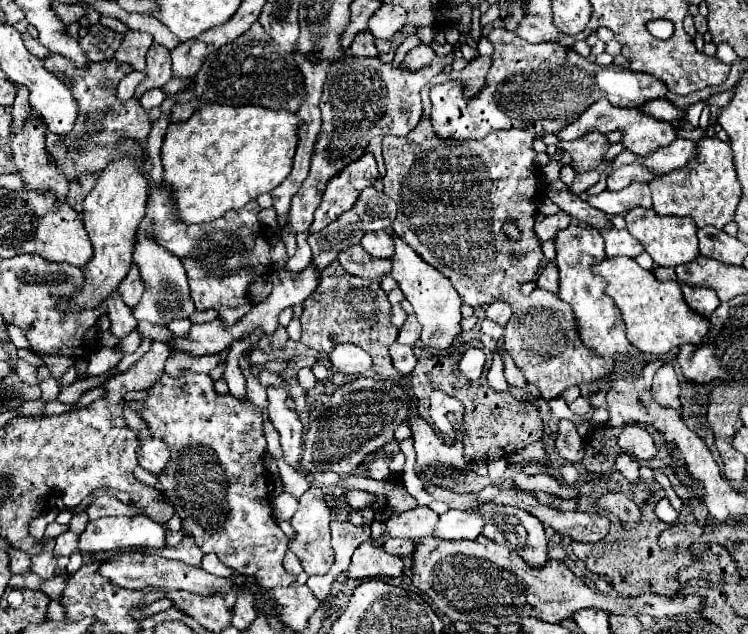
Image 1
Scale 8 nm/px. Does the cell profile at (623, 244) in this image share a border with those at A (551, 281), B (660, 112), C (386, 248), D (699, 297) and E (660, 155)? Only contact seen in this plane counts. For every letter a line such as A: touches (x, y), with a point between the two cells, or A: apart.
A: apart
B: apart
C: apart
D: apart
E: apart

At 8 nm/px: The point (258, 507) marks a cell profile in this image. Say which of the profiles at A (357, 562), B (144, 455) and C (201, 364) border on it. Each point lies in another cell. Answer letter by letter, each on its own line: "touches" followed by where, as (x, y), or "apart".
A: apart
B: touches (170, 453)
C: touches (171, 375)

